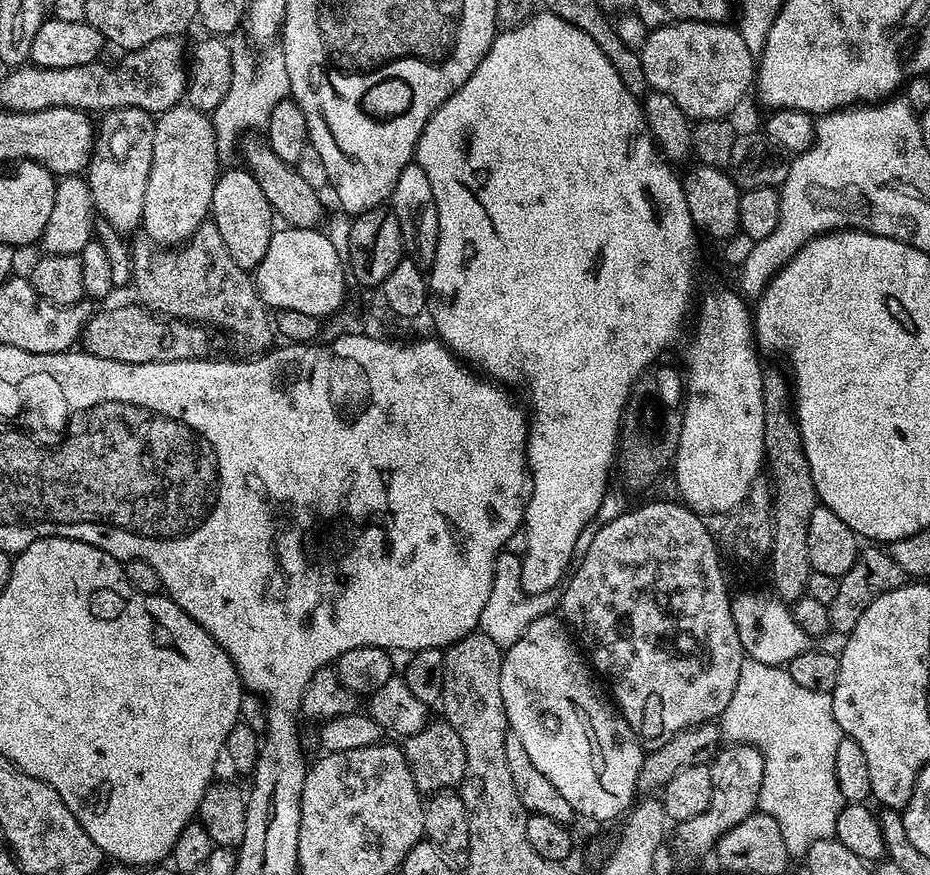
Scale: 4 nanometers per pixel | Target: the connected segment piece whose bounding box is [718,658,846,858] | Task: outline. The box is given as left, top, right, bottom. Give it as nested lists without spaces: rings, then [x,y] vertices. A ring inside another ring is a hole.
[[[746,658],[738,674],[738,686],[734,686],[734,698],[730,706],[718,717],[720,730],[725,741],[734,744],[753,744],[764,759],[762,790],[759,811],[770,814],[782,829],[789,857],[807,857],[814,842],[833,839],[836,835],[839,814],[845,808],[842,790],[838,790],[838,778],[834,778],[834,753],[842,733],[834,718],[832,698],[829,693],[806,690],[794,682],[791,674],[783,667],[772,667]]]

